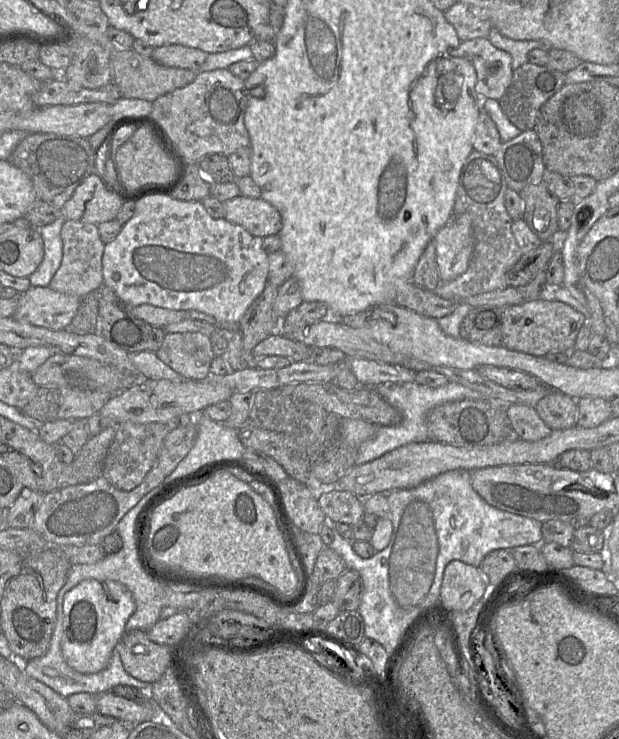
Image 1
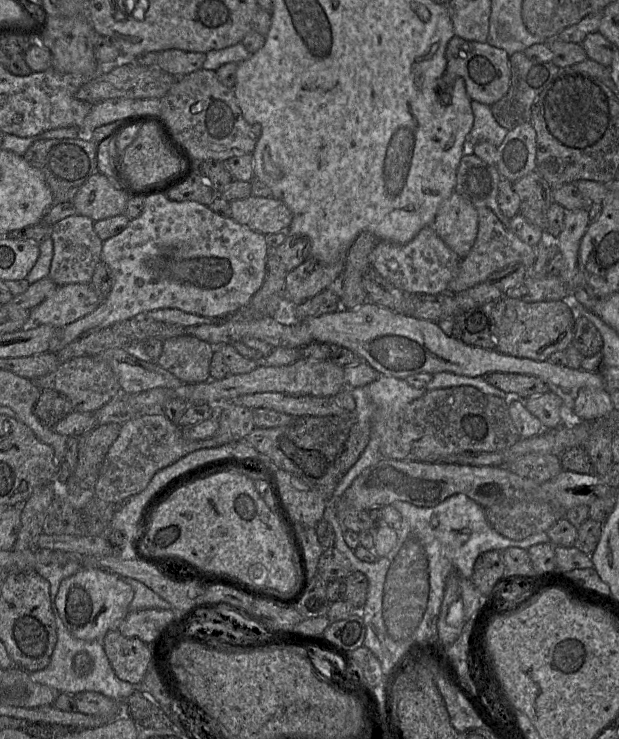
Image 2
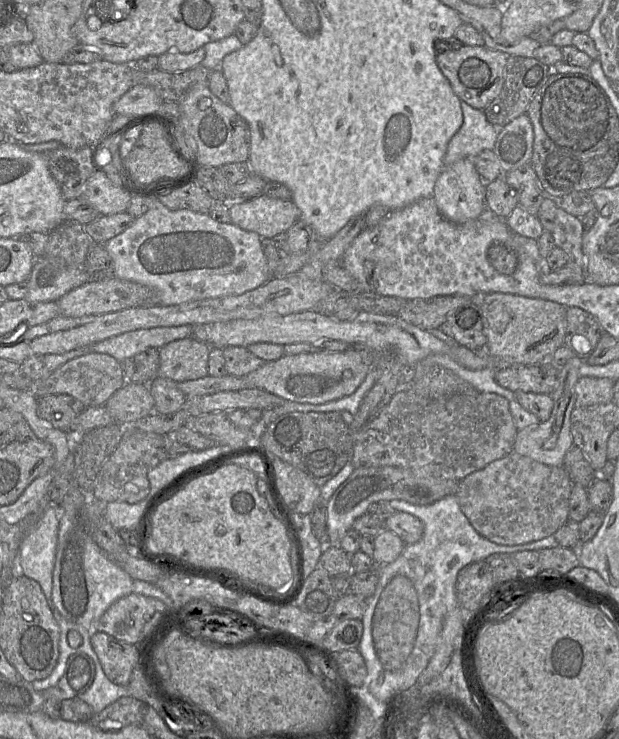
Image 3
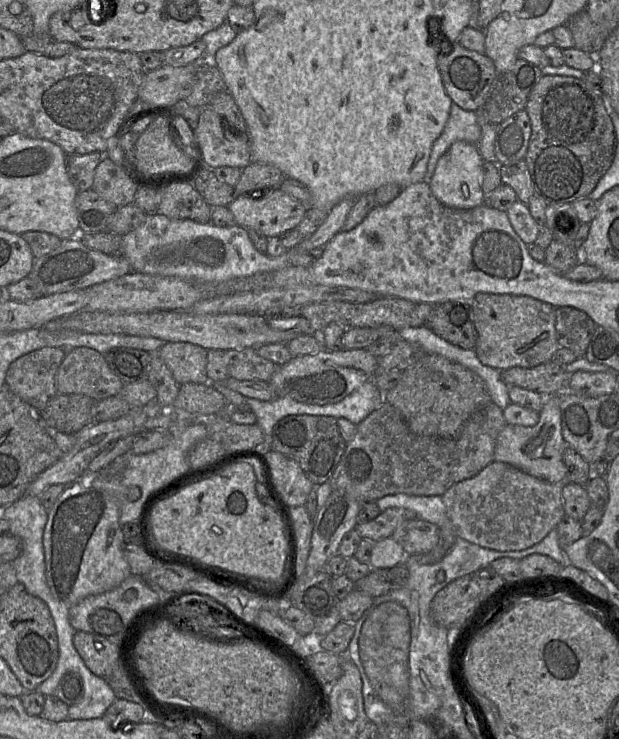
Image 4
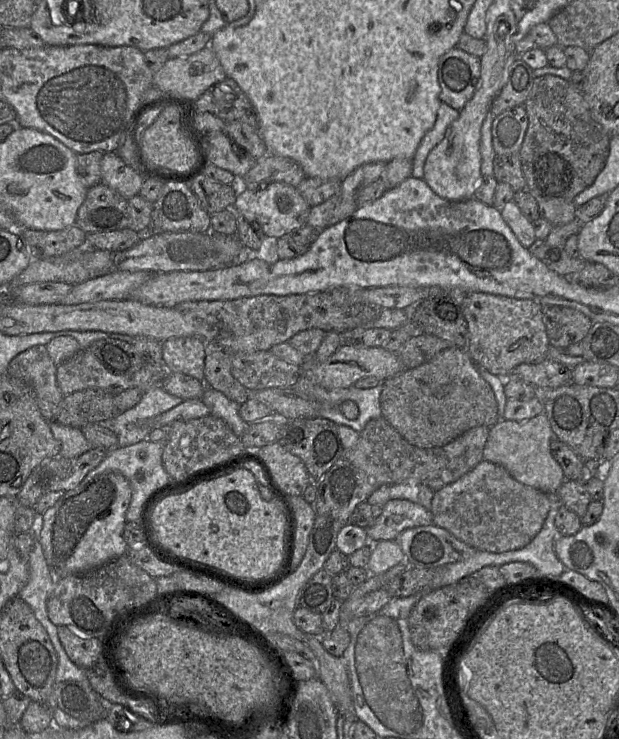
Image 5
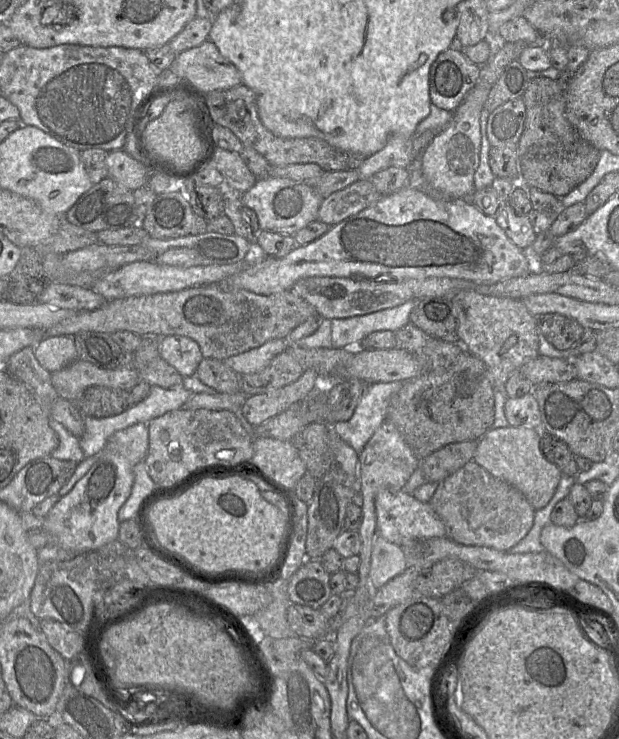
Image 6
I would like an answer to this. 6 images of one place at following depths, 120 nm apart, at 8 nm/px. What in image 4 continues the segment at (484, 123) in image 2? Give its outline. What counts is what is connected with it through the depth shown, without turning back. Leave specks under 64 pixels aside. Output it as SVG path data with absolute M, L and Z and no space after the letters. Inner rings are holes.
M452 102L449 118L441 135L434 142L424 181L429 183L439 158L457 141L478 145L482 128L478 112L467 111Z

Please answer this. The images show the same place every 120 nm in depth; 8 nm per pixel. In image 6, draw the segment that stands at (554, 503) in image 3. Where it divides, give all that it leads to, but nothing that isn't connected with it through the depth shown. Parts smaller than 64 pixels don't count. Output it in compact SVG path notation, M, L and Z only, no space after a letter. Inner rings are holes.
M474 460L440 481L429 504L443 522L446 537L461 545L499 551L510 550L528 534L536 511L518 489L494 477Z

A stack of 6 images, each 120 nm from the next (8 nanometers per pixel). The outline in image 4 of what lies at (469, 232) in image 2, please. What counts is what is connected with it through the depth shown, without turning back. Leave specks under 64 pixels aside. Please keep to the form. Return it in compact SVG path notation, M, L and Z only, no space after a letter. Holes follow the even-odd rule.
M464 141L453 143L439 158L429 181L433 195L439 202L451 208L471 209L483 205L485 203L485 194L481 187L483 162L477 145Z

